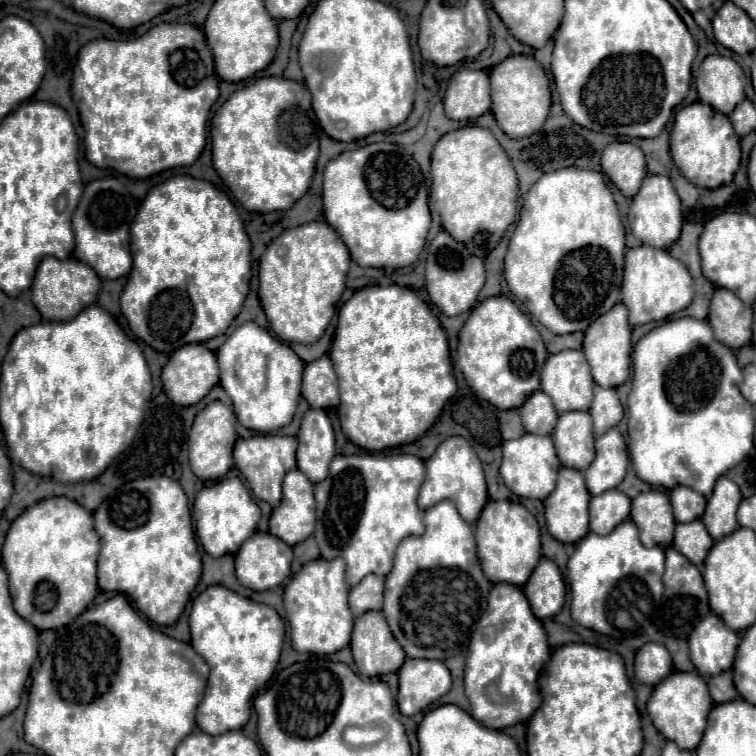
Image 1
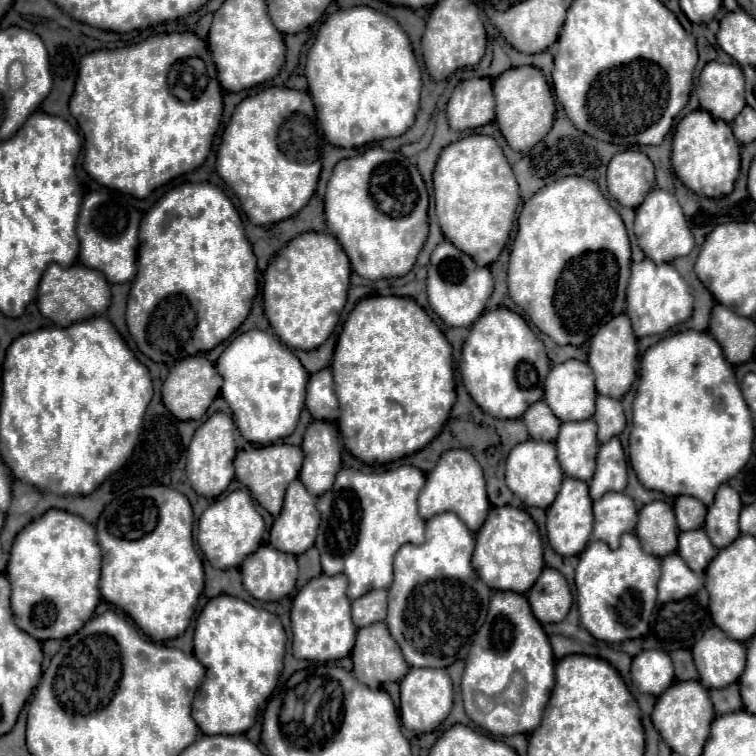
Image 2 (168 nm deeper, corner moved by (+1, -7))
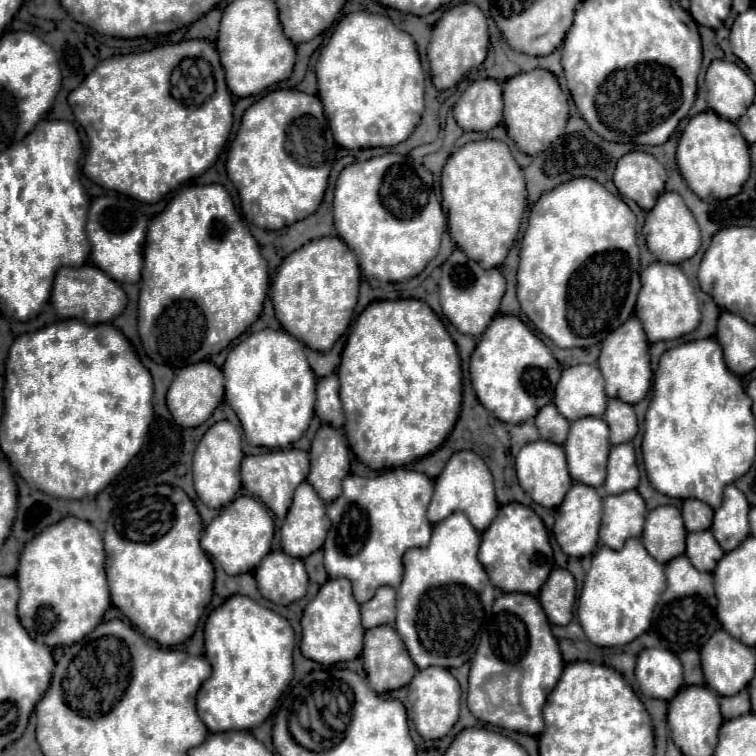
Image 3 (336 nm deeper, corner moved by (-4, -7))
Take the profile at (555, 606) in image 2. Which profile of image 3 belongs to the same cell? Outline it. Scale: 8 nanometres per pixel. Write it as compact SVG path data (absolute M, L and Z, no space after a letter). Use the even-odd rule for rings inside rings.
M555 568L541 588L539 602L551 624L569 624L575 602L575 578L569 570Z

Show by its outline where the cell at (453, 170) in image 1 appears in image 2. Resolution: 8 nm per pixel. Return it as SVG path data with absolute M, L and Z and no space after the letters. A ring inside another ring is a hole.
M472 134L440 152L434 168L434 204L444 236L458 250L464 250L478 266L490 266L498 258L514 226L520 192L514 172L492 136Z

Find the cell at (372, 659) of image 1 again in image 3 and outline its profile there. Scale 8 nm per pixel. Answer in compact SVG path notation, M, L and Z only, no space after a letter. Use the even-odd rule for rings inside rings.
M377 626L373 630L365 632L365 648L363 648L363 668L367 672L367 680L379 694L403 688L411 682L413 674L417 672L417 666L413 666L413 660L409 658L409 652L405 650L399 634L391 626Z

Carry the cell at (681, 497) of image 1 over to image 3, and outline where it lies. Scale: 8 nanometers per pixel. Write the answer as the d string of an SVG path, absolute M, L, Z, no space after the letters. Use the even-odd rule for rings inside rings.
M693 498L685 500L683 508L681 508L681 514L683 514L683 520L685 520L687 532L709 530L711 522L713 522L713 508L707 506L701 500L693 500Z

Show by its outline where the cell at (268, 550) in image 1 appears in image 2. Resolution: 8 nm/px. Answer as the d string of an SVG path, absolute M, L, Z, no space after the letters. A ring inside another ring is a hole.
M262 544L256 554L248 554L240 572L242 584L250 596L256 600L280 600L296 586L296 556Z

